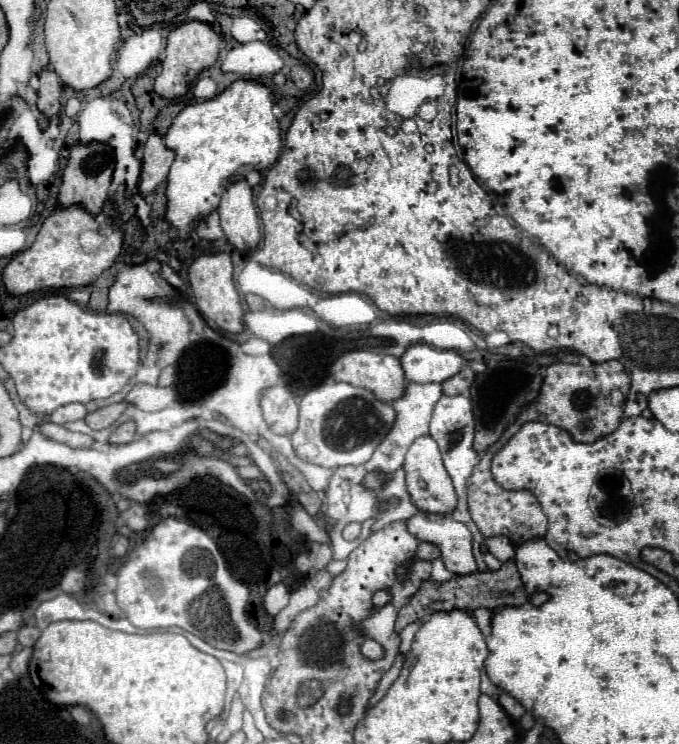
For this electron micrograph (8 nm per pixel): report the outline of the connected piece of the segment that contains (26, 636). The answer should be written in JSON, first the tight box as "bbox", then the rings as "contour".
{"bbox":[18,626,40,646],"contour":[[[24,626],[18,630],[18,640],[22,642],[22,646],[34,646],[38,636],[40,636],[40,628],[36,626]]]}

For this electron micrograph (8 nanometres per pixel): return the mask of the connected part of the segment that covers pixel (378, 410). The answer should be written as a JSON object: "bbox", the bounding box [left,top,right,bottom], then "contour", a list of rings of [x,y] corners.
{"bbox":[290,382,396,468],"contour":[[[324,382],[302,398],[300,426],[290,440],[302,460],[324,468],[364,464],[372,458],[376,446],[388,436],[394,420],[396,412],[392,406],[384,400],[378,400],[370,390],[344,382]]]}

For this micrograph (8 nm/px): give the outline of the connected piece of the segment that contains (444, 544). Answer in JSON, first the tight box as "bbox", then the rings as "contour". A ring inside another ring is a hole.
{"bbox":[408,512,478,576],"contour":[[[418,512],[408,520],[408,530],[418,540],[436,544],[450,572],[464,576],[474,574],[478,570],[476,560],[472,556],[472,534],[452,516]]]}

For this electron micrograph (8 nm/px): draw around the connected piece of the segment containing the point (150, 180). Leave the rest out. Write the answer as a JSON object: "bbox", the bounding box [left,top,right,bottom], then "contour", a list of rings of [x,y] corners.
{"bbox":[138,134,174,194],"contour":[[[150,134],[146,144],[144,144],[144,156],[142,156],[142,174],[140,174],[140,184],[138,192],[140,194],[150,194],[162,180],[166,180],[168,170],[174,162],[174,152],[164,146],[164,136],[160,134]]]}

